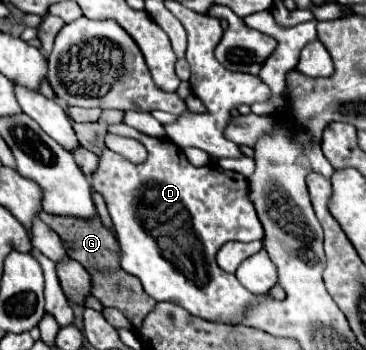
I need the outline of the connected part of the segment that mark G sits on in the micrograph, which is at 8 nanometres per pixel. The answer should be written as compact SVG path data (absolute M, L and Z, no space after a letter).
M45 211L39 213L39 219L43 223L47 223L63 241L63 247L67 251L67 255L75 261L79 261L91 275L91 295L95 295L103 307L115 307L119 309L133 327L141 327L143 319L153 311L155 303L153 297L149 297L143 289L141 289L141 281L137 281L137 277L125 273L119 267L119 245L115 235L111 233L111 229L107 229L99 215L91 217L89 221L81 221L79 217L57 217L57 215L49 215Z

